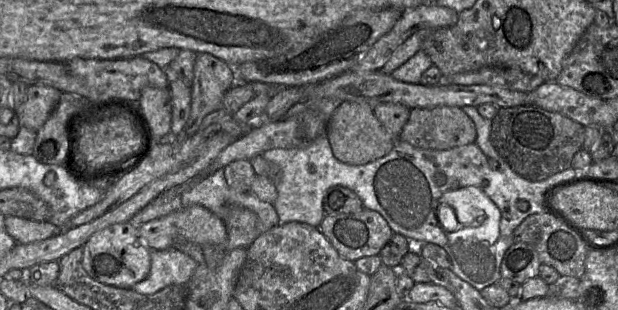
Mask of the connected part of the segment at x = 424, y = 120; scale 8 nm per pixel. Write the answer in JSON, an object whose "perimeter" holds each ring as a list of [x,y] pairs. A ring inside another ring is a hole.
{"perimeter":[[[437,106],[433,108],[413,108],[398,139],[422,149],[446,150],[474,143],[477,138],[473,120],[457,106]]]}

